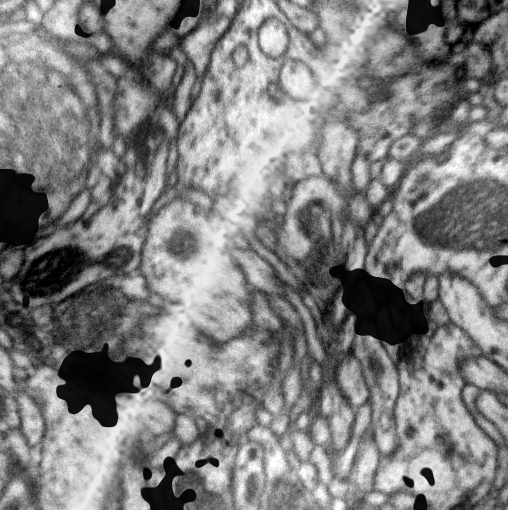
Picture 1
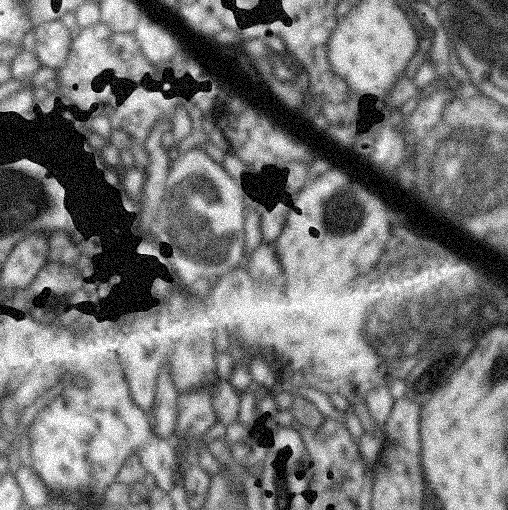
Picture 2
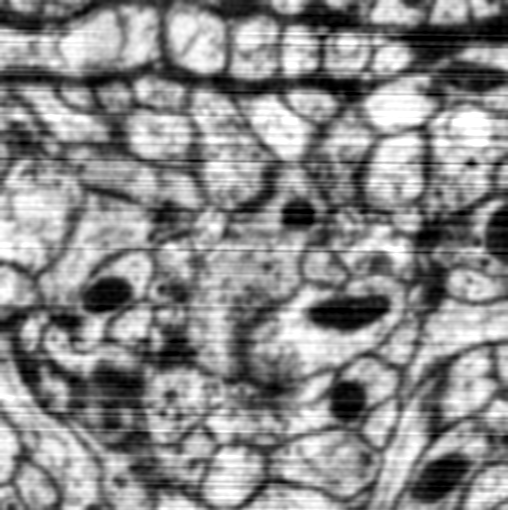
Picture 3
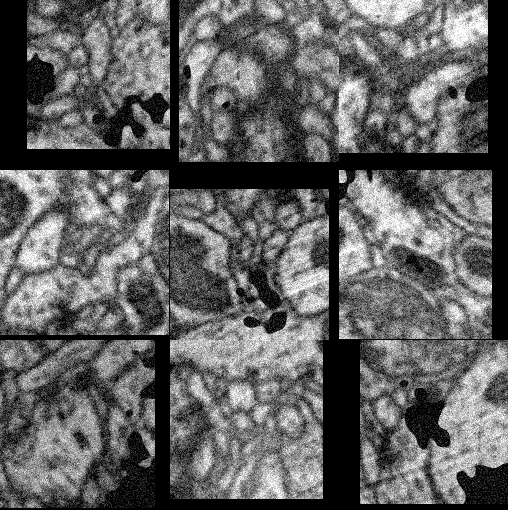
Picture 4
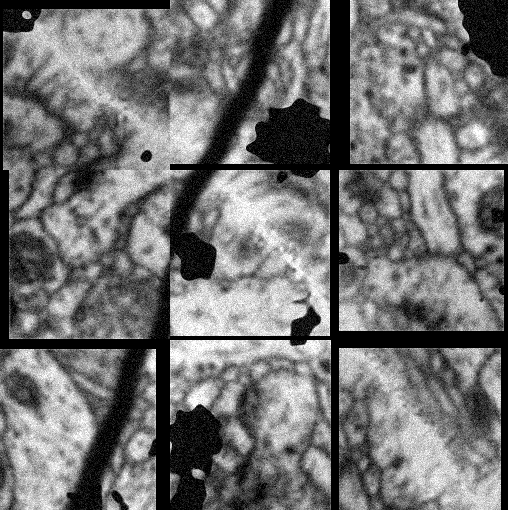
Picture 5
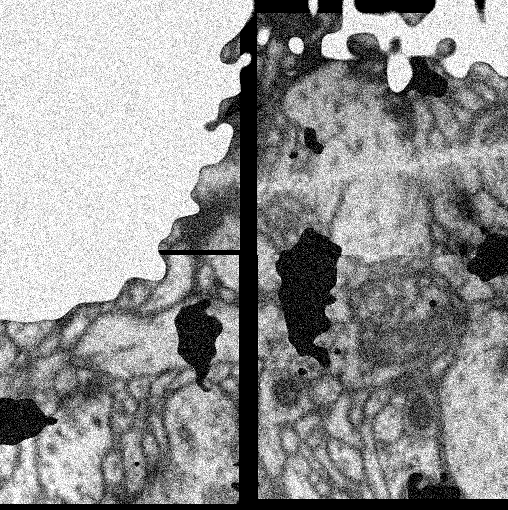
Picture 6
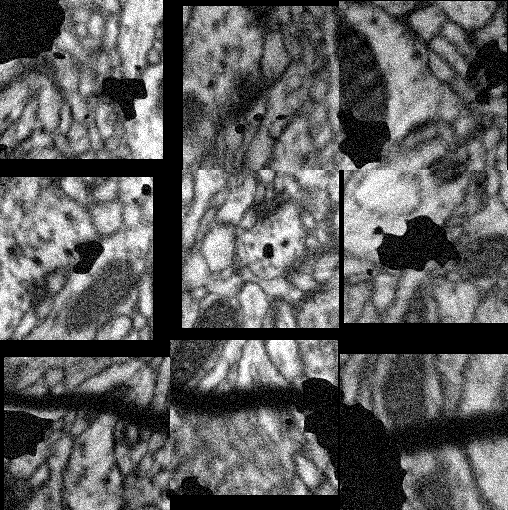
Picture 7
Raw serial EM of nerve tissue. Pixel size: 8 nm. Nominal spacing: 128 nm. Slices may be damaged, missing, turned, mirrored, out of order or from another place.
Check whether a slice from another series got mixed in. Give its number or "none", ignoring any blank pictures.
3

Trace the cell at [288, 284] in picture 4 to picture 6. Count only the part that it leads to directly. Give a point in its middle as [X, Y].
[382, 233]

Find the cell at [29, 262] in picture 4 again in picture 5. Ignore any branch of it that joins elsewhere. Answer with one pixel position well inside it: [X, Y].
[434, 143]

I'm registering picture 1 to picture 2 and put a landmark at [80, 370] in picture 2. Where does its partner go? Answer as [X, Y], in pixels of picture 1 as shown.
[430, 393]

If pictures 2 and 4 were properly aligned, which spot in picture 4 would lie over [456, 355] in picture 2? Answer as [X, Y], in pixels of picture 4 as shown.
[453, 380]

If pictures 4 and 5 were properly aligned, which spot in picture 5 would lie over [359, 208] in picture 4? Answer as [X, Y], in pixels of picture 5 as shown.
[149, 201]

